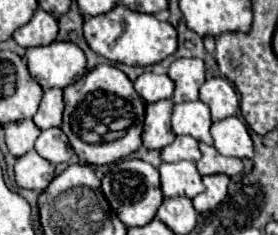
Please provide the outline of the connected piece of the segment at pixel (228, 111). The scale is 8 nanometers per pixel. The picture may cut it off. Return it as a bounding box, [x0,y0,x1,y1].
[200,78,238,122]

